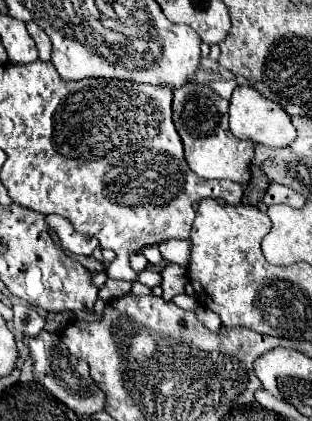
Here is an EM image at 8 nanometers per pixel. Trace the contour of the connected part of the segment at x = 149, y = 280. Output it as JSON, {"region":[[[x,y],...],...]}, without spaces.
{"region":[[[143,269],[141,273],[137,273],[137,281],[147,285],[147,287],[155,287],[161,283],[161,275],[157,271],[151,271],[151,269]]]}

